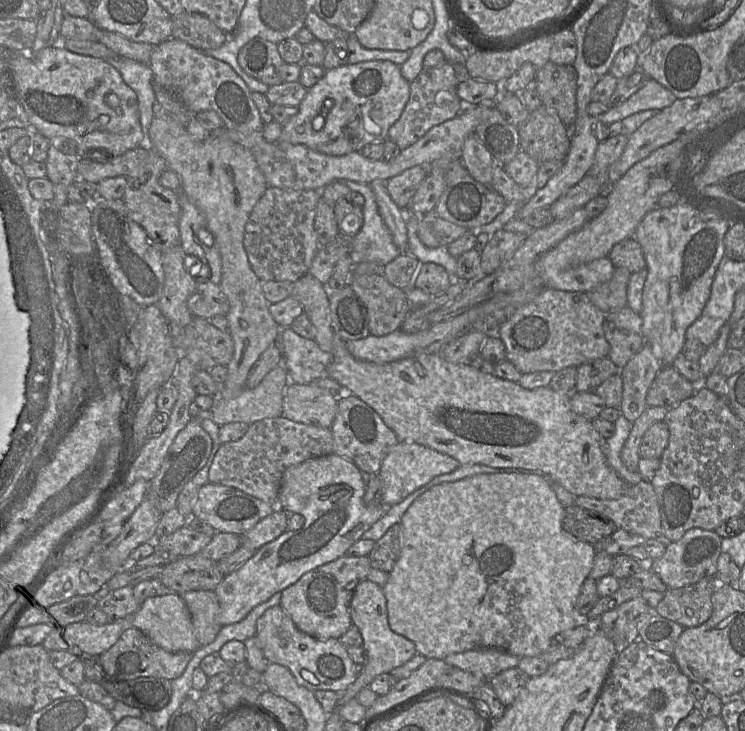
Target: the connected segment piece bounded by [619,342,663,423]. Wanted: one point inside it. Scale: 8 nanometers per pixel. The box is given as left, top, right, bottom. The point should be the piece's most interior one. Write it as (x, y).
(638, 374)

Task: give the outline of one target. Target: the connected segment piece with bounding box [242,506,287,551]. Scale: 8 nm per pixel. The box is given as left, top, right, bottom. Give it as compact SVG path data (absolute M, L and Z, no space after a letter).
M278 506L242 536L242 543L254 551L274 541L287 530L287 513Z

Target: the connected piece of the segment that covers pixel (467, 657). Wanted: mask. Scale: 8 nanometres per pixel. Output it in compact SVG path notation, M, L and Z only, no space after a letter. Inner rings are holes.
M477 648L454 653L443 659L448 665L480 675L486 681L496 674L517 667L520 658L497 648Z

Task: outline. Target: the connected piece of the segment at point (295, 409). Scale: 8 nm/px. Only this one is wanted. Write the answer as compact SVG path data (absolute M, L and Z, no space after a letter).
M290 382L283 397L282 416L295 422L330 429L337 411L337 397L314 382Z

